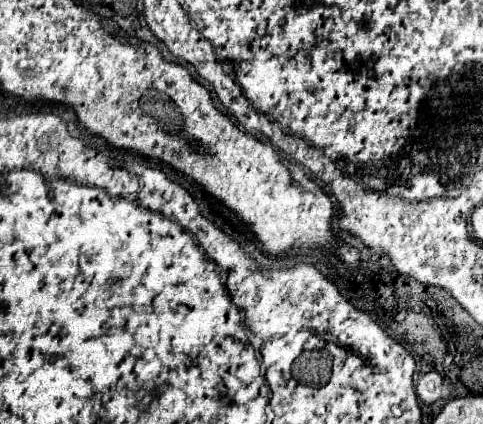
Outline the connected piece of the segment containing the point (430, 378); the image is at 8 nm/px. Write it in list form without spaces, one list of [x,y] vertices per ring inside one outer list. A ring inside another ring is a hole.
[[[436,371],[422,375],[416,383],[416,393],[424,403],[434,403],[442,397],[442,377]]]

